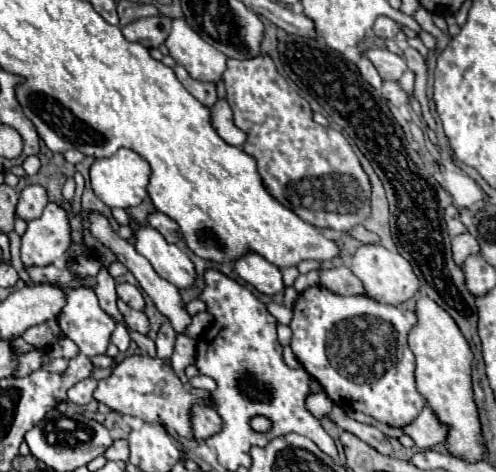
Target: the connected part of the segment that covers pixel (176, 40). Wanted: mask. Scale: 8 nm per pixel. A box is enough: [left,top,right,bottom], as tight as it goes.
[166,18,226,82]

